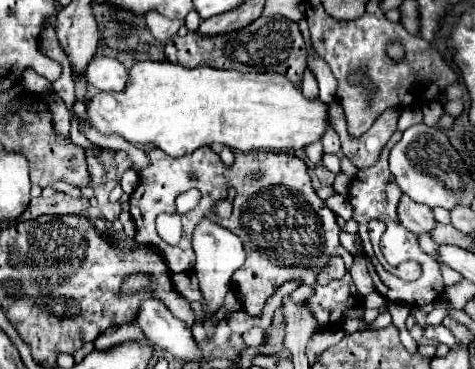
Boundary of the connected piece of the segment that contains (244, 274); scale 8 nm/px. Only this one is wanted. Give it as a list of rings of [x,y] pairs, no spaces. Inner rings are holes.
[[[152,148],[148,150],[148,160],[148,168],[138,170],[140,184],[136,188],[136,194],[140,218],[136,222],[138,228],[134,240],[138,244],[154,244],[168,262],[170,272],[194,270],[194,228],[198,220],[210,218],[212,204],[220,198],[228,198],[228,190],[232,188],[232,216],[228,220],[212,220],[234,232],[244,244],[246,262],[240,270],[234,272],[232,286],[240,294],[246,312],[252,316],[261,314],[265,303],[278,286],[290,280],[312,286],[314,294],[308,298],[308,308],[320,328],[336,328],[342,322],[344,314],[360,304],[360,294],[350,274],[340,280],[330,280],[324,286],[320,286],[316,280],[330,256],[340,256],[348,270],[354,264],[354,256],[340,244],[336,214],[328,212],[326,204],[316,196],[302,158],[288,152],[234,152],[234,164],[226,166],[210,148],[198,148],[192,154],[180,158],[172,158],[166,152]],[[254,172],[260,172],[260,178],[254,178]],[[190,188],[198,188],[202,192],[202,200],[192,212],[182,214],[182,240],[176,246],[170,246],[156,232],[156,216],[162,212],[174,214],[176,196]]]

